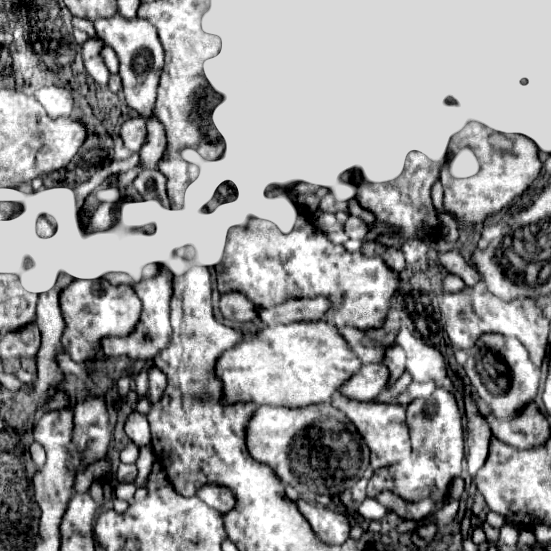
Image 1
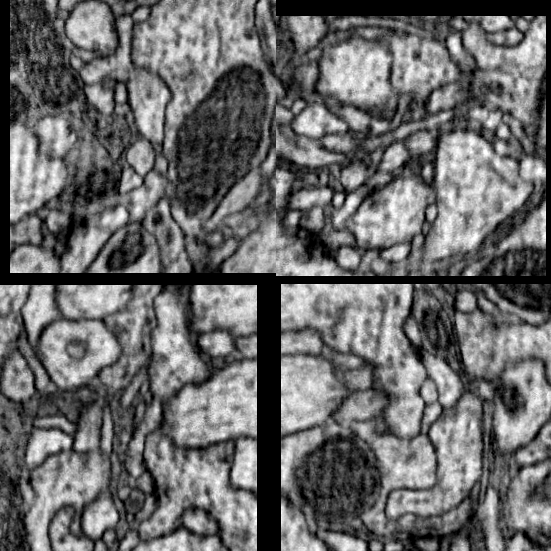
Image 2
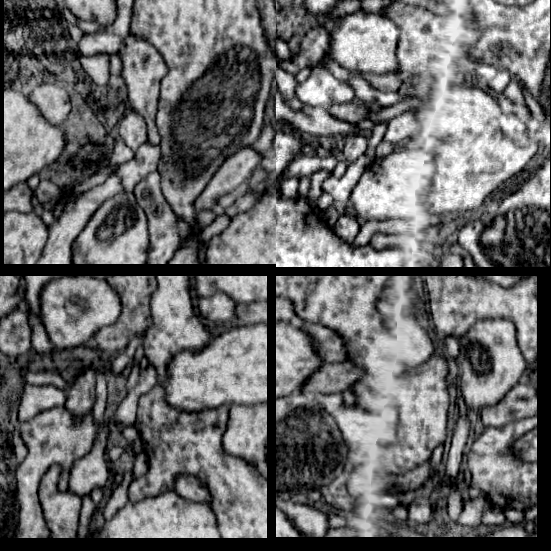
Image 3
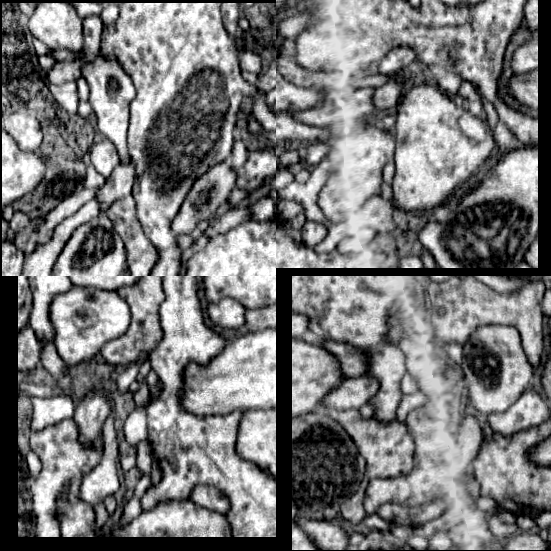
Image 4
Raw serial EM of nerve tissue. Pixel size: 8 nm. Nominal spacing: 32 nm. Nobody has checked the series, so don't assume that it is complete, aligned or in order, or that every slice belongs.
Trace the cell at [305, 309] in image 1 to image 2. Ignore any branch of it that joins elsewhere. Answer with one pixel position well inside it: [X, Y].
[251, 346]

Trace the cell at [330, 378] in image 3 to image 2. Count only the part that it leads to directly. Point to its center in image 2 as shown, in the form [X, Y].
[359, 406]

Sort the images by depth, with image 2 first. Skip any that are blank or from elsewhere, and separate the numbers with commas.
2, 3, 4, 1

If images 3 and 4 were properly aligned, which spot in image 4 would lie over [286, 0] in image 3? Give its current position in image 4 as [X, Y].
[256, 17]

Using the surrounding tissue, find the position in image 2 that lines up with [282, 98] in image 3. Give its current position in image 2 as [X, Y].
[277, 132]

